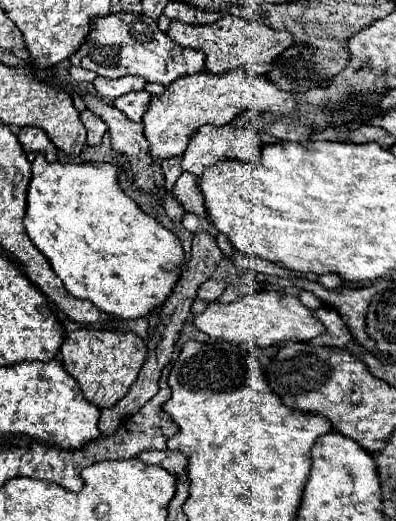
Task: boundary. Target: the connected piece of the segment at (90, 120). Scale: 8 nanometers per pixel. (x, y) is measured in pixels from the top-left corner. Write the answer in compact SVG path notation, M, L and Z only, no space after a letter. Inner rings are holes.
M87 108L81 112L81 122L87 128L87 144L97 146L101 142L101 136L107 132L105 122L99 116L91 114L91 110L87 110Z

